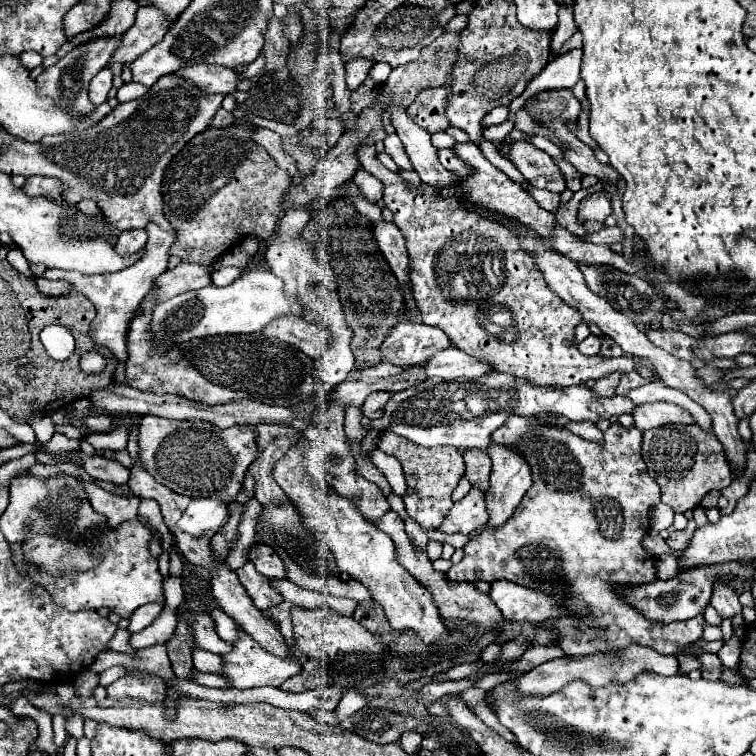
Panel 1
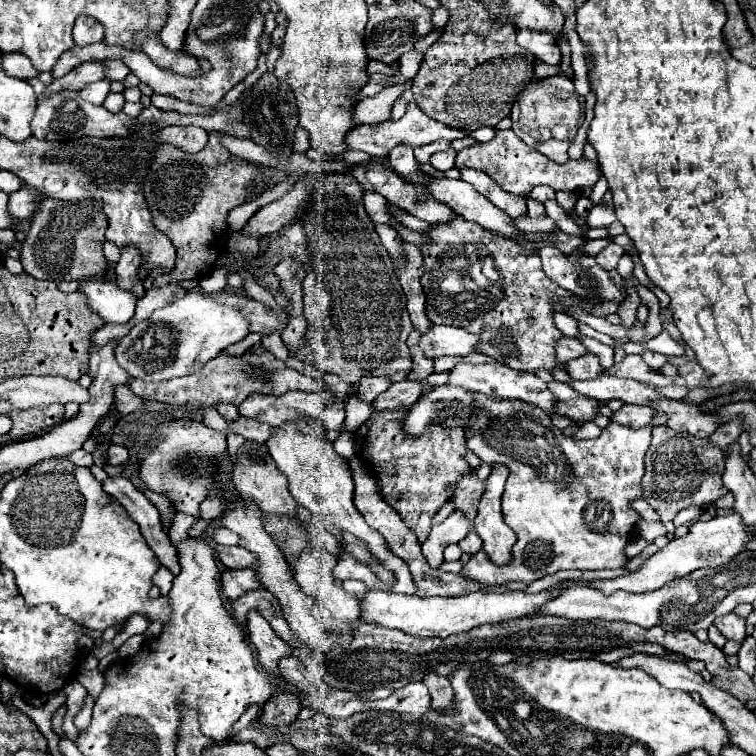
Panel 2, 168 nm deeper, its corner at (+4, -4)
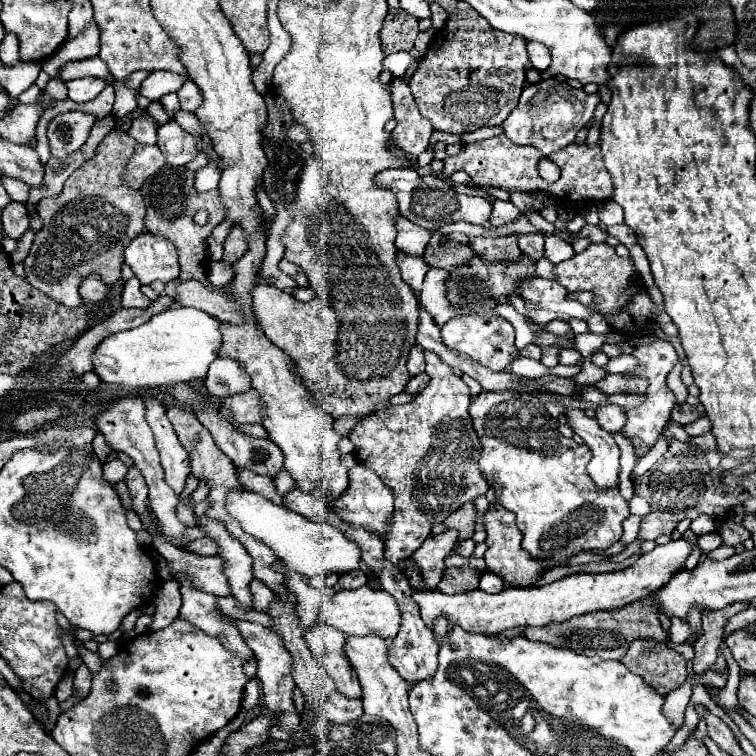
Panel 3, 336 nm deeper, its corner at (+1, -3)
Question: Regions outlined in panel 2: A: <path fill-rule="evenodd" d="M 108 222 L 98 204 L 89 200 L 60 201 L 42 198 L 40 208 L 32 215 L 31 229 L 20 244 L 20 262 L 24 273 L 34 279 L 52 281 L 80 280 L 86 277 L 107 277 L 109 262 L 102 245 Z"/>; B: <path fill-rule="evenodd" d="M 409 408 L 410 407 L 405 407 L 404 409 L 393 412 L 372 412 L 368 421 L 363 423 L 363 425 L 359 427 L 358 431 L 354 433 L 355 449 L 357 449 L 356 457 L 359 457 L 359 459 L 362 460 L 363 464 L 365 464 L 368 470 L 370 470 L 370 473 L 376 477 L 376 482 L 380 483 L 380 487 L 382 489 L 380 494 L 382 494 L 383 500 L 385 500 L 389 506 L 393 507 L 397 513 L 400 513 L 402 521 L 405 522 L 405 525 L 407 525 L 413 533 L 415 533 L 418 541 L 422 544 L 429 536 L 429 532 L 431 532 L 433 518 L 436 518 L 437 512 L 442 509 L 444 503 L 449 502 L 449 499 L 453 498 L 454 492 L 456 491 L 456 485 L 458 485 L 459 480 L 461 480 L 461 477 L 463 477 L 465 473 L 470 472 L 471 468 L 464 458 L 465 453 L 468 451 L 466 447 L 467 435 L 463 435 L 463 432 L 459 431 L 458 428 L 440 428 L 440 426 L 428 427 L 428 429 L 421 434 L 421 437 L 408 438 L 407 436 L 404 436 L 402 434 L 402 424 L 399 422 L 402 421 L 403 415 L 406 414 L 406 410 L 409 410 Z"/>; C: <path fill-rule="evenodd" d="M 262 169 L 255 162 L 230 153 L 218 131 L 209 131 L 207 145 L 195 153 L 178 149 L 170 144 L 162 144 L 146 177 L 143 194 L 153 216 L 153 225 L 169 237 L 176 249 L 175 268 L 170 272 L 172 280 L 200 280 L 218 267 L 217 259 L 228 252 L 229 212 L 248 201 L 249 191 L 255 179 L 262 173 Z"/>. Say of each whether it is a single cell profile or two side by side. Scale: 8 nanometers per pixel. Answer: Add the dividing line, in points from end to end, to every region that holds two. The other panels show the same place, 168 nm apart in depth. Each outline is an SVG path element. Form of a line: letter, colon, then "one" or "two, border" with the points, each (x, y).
A: one
B: one
C: one

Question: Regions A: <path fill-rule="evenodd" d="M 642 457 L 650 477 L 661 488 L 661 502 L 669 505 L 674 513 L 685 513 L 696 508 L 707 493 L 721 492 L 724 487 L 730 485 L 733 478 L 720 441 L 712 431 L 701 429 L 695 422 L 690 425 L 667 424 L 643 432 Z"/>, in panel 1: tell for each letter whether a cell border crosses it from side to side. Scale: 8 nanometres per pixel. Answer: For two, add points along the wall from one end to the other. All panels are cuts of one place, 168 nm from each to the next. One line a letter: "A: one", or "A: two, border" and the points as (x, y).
A: one

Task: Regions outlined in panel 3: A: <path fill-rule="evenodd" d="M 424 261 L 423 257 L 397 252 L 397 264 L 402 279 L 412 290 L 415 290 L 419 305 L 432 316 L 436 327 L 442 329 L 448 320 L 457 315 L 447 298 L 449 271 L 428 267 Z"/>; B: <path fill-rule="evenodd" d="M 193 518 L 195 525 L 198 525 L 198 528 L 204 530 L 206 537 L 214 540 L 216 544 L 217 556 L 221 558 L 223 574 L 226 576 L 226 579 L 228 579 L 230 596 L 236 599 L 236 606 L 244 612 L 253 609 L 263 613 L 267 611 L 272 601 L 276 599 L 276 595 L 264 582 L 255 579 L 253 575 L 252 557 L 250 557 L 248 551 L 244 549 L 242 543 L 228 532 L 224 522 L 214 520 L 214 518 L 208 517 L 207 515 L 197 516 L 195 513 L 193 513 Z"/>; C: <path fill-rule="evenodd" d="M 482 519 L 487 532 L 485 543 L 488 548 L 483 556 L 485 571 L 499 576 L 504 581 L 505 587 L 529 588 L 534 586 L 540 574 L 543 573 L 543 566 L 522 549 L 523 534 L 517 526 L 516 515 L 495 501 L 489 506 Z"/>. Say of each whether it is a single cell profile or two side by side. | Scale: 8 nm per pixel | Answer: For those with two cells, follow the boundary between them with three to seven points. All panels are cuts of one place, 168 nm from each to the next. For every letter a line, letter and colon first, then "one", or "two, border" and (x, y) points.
A: two, border (429, 267), (423, 281), (418, 295)
B: two, border (254, 579), (248, 585), (252, 595), (253, 608)
C: one

